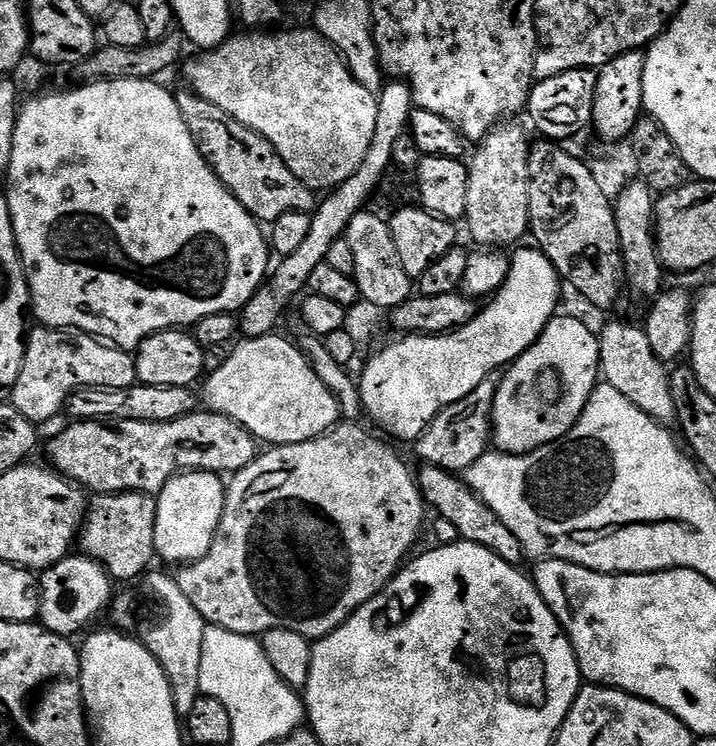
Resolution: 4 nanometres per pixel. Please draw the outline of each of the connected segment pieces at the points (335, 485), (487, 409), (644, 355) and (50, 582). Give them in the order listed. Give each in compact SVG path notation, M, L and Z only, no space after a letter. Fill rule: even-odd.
M341 422L336 425L334 434L325 434L297 444L282 444L269 447L268 452L261 451L256 461L231 477L226 488L224 513L216 536L212 539L210 550L201 560L185 564L175 573L175 580L191 605L201 614L208 626L230 630L243 636L263 636L266 630L294 630L307 640L318 641L329 636L335 628L342 626L370 598L374 598L392 581L409 559L412 547L420 536L420 527L424 524L426 505L420 495L417 477L408 469L408 464L391 448L391 443L383 444L379 435L371 436L356 422Z
M499 375L482 378L480 385L470 394L466 394L466 398L446 406L432 419L428 429L414 444L425 465L432 465L453 474L464 474L470 466L474 466L474 462L478 462L478 458L482 458L484 453L489 451L492 438L492 407L499 385Z
M608 324L599 329L600 370L603 383L614 386L618 394L626 394L638 410L650 414L661 422L676 419L674 398L670 390L670 372L666 364L657 358L650 346L650 338L643 327L631 328L628 324Z
M69 554L63 560L53 564L51 568L43 569L40 581L40 615L39 623L44 625L46 630L50 630L59 636L69 638L75 637L75 632L80 632L100 611L105 611L109 602L113 599L114 581L109 576L103 564L97 560L92 560L89 556L83 554Z

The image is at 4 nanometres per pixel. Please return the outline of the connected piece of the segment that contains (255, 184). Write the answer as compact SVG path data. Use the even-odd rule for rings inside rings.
M182 88L175 93L182 120L190 130L191 137L199 148L215 176L234 194L244 209L259 223L271 224L290 212L312 213L318 203L317 195L301 182L283 162L274 146L256 131L242 126L221 107L206 102L191 89Z

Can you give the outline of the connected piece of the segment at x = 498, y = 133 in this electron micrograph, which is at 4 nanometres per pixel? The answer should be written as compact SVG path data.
M501 122L491 128L487 136L475 145L476 153L470 159L464 220L473 242L484 250L511 249L530 232L528 167L532 144L523 126L512 123L516 122Z

